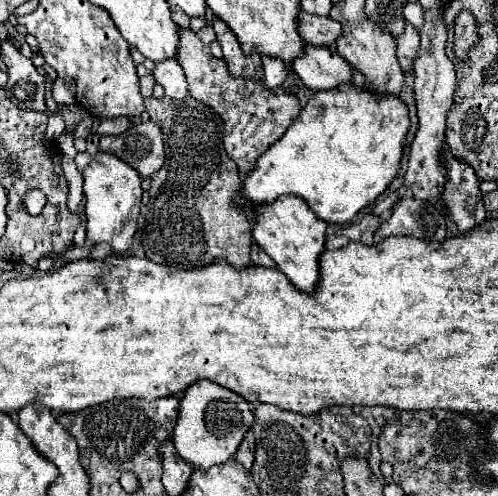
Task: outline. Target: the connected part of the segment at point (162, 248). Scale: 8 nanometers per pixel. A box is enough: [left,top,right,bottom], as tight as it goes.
[138,96,252,270]

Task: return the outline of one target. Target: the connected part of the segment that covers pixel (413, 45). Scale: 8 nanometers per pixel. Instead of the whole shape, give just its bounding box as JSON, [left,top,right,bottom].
[396,24,420,72]

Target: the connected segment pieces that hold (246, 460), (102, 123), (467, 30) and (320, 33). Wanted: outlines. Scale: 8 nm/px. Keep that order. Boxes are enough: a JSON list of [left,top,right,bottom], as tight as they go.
[[236,432,254,470],[92,116,134,134],[454,12,480,62],[300,12,342,46]]

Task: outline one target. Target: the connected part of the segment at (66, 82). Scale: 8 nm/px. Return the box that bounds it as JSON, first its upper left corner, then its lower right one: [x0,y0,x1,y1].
[52,78,76,106]

